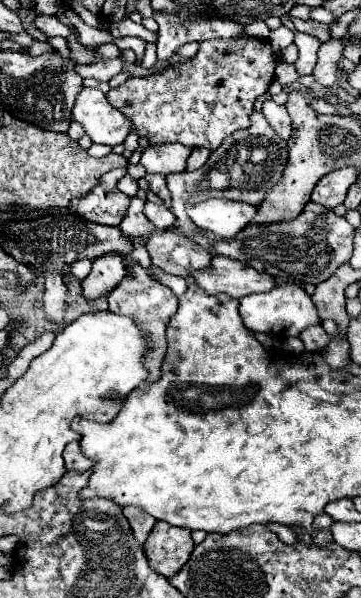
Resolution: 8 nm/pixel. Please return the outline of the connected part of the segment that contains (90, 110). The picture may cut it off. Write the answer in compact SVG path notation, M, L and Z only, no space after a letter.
M84 88L76 98L72 114L96 144L116 146L130 134L130 122L126 122L126 116L120 110L110 106L102 90Z

